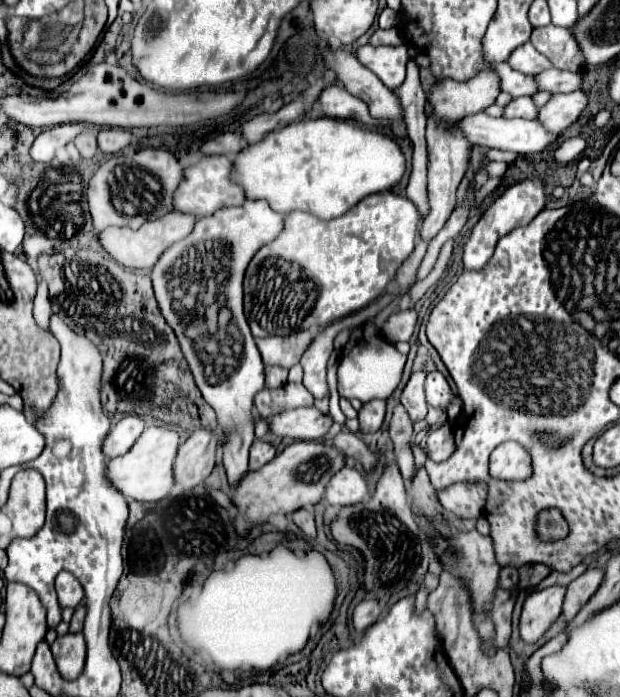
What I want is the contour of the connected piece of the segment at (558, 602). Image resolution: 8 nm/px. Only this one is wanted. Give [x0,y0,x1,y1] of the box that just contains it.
[520,585,566,643]

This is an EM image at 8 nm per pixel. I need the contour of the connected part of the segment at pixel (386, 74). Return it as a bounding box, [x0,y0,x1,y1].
[356,45,408,89]

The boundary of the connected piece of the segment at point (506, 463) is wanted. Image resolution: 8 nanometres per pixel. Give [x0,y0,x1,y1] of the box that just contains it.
[490,441,532,481]

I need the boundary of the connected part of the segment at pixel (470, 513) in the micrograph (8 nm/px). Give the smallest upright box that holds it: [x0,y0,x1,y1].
[436,483,488,517]

